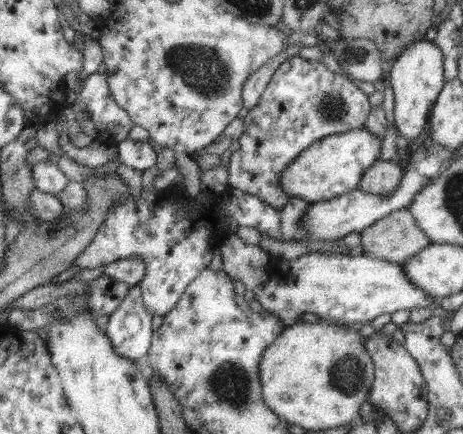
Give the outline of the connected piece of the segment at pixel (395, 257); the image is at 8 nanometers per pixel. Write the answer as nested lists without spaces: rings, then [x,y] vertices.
[[[410,209],[394,210],[361,232],[363,254],[402,263],[430,245],[430,238],[416,223]]]

